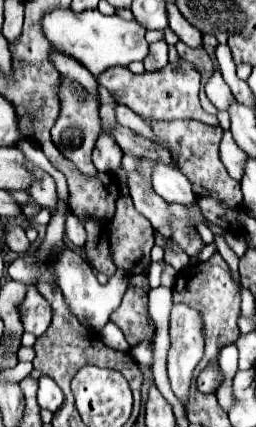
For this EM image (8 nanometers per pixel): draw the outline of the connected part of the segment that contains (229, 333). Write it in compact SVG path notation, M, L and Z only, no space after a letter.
M216 253L204 263L190 263L178 273L174 285L174 303L186 303L202 313L206 327L206 351L200 365L210 365L224 345L230 345L238 339L238 315L240 315L240 283L232 279L230 267Z

